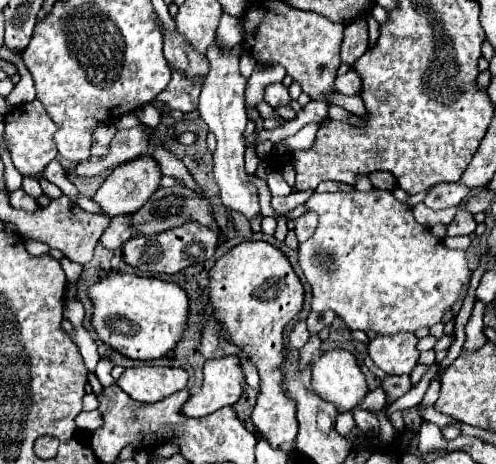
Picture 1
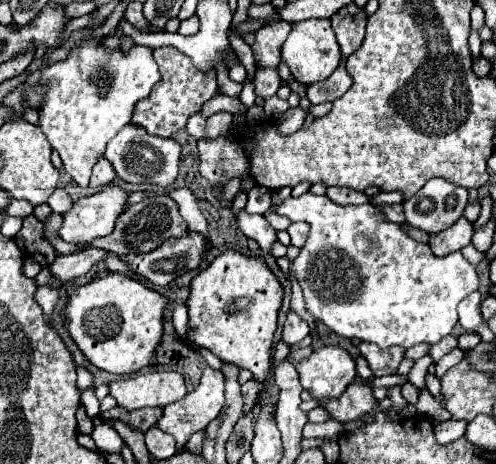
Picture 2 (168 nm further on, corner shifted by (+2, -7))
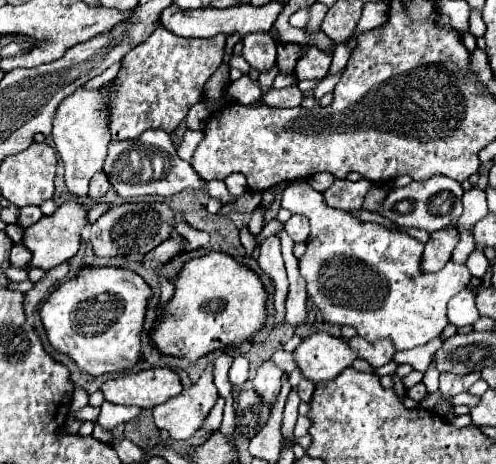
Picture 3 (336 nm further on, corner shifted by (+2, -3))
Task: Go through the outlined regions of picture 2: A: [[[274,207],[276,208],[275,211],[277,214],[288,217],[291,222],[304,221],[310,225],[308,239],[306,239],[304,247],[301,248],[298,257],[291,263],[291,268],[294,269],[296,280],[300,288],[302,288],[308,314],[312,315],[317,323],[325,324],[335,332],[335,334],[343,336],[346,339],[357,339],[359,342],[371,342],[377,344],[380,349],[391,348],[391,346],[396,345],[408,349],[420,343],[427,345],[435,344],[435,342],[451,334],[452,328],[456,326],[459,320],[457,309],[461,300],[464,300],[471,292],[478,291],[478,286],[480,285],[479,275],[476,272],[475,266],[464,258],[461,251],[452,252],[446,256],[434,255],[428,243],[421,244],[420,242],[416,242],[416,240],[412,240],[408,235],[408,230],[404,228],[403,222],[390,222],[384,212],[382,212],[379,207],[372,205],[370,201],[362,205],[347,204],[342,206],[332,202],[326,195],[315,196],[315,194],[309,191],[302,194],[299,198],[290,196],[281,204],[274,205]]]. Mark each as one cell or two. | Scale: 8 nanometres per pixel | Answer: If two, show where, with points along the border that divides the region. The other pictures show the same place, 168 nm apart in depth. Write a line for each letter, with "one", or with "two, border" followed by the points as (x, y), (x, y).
A: one

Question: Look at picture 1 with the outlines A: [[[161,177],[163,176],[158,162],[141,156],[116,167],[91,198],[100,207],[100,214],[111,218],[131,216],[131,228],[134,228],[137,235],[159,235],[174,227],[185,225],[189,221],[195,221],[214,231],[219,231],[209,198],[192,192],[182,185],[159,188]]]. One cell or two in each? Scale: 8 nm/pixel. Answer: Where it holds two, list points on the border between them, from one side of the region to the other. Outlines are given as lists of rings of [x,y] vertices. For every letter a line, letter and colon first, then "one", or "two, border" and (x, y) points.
A: two, border (158, 187), (144, 202), (130, 215)

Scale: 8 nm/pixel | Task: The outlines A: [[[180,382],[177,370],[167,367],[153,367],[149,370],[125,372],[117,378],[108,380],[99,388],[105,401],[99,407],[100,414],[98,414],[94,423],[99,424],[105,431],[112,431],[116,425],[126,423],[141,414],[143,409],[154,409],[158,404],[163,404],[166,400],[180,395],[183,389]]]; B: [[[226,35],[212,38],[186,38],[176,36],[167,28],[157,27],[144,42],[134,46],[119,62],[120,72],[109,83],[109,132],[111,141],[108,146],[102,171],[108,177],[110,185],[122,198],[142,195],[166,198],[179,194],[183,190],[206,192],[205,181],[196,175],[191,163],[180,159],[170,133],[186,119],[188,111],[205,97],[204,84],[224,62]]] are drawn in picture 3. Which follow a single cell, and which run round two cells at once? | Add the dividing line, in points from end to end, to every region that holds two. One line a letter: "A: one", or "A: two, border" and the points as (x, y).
A: two, border (105, 401), (135, 405), (142, 409)
B: two, border (169, 134), (160, 128), (150, 128), (134, 139), (110, 141)

